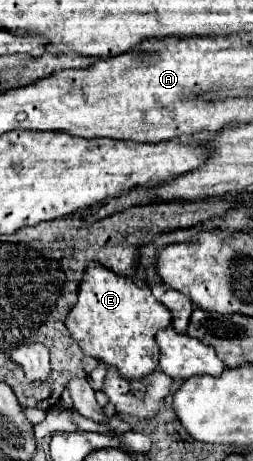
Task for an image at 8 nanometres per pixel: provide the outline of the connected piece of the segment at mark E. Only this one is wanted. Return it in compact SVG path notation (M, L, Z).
M86 263L78 303L68 313L66 327L86 355L116 367L126 379L140 379L158 367L156 333L168 327L170 321L170 311L156 301L150 287L138 287L132 279L116 275L98 263Z

